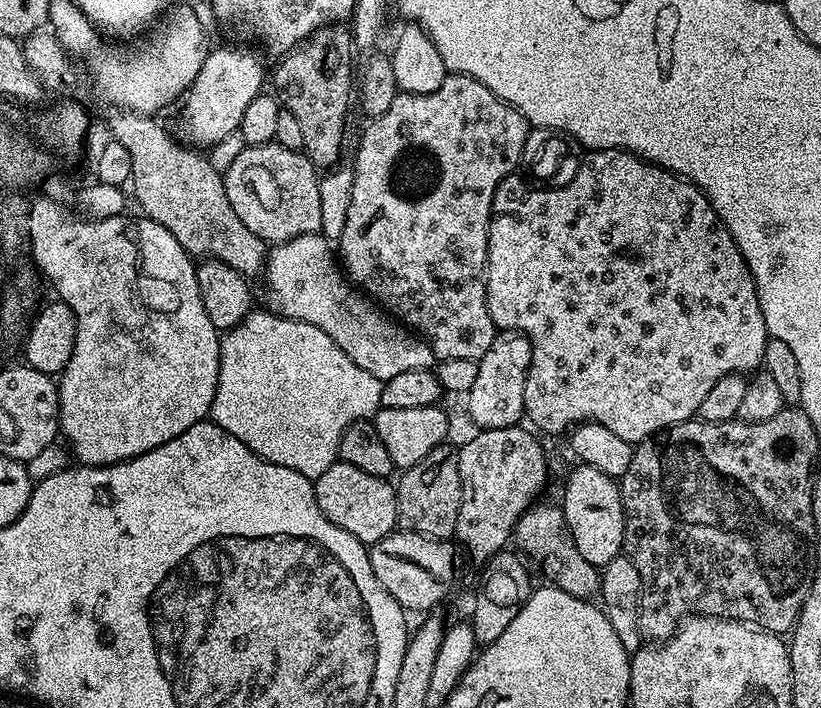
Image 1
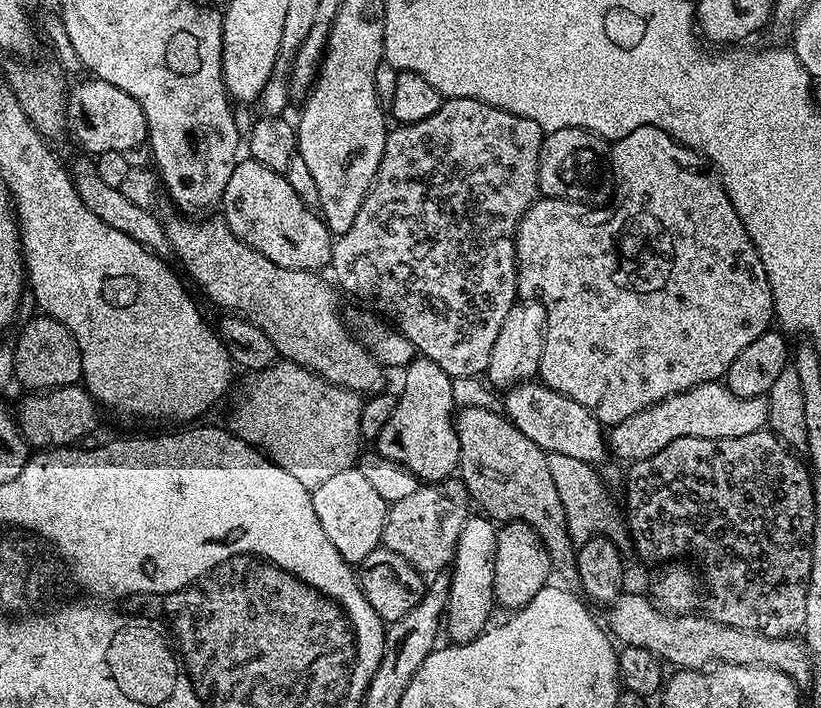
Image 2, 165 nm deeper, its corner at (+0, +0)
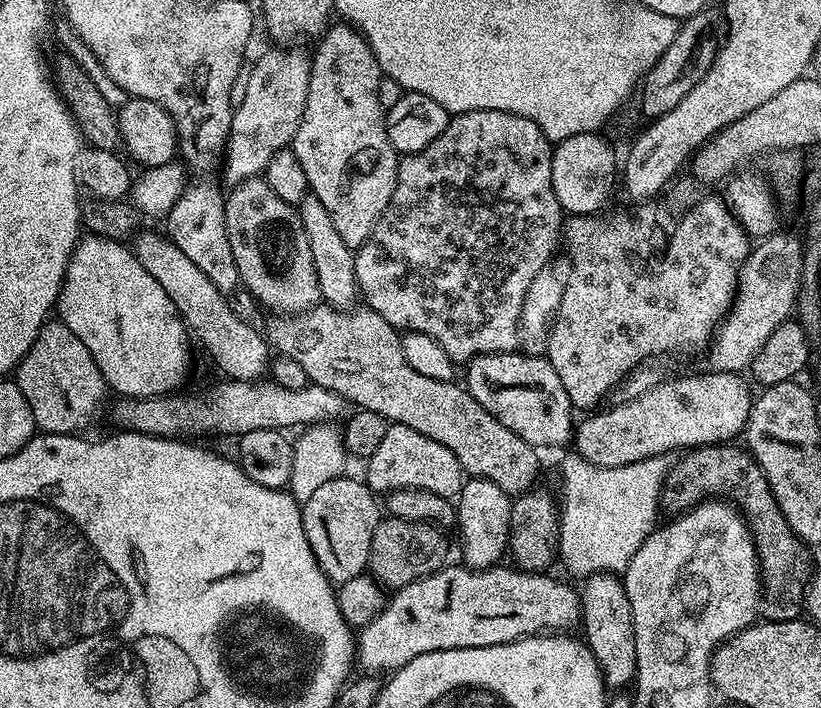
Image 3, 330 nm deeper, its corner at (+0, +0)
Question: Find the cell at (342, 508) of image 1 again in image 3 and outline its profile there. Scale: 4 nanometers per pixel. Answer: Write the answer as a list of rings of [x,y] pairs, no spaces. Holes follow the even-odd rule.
[[[341,478],[325,482],[315,494],[310,494],[310,498],[303,501],[300,514],[304,533],[310,542],[310,550],[314,550],[314,558],[318,562],[318,566],[336,586],[350,582],[350,578],[355,576],[365,575],[368,568],[368,559],[372,553],[374,530],[380,525],[382,519],[380,508],[376,505],[377,493],[373,492],[363,479],[348,479]]]

